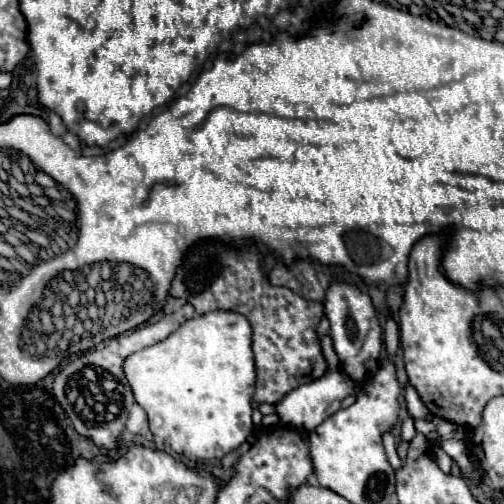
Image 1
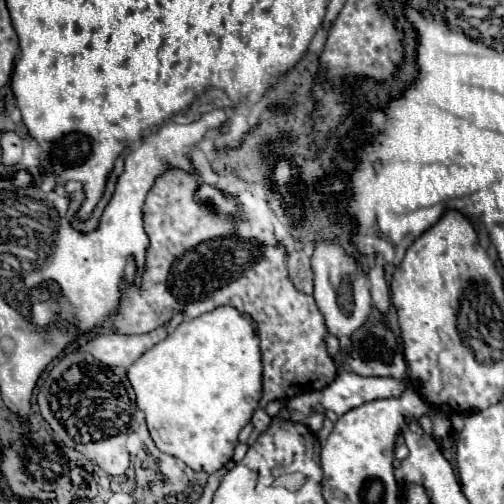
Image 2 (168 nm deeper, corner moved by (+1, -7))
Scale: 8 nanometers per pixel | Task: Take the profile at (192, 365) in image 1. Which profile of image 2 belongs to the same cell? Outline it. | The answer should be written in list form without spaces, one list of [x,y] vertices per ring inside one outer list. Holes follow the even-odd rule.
[[[216,307],[204,317],[186,319],[164,341],[148,349],[128,369],[128,379],[136,391],[136,403],[146,413],[148,431],[162,453],[182,459],[194,471],[214,473],[222,469],[238,445],[238,433],[252,419],[262,397],[262,357],[254,321],[234,309]]]

